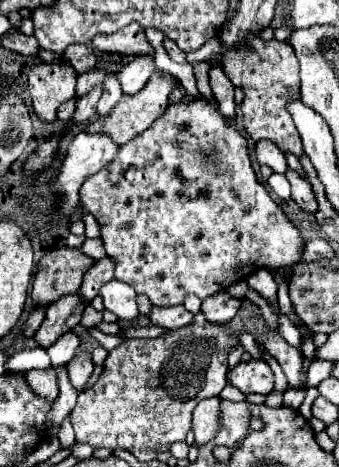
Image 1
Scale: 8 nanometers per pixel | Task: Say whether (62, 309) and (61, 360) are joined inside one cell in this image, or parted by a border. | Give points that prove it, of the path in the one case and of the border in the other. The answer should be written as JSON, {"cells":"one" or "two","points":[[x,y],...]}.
{"cells":"two","points":[[46,349],[50,348],[59,338],[62,338],[63,334],[66,334],[70,331],[74,331]]}

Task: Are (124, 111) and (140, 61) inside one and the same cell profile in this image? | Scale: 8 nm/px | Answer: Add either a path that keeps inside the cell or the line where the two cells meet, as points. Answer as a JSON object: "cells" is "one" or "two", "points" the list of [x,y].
{"cells":"two","points":[[124,95],[134,96],[142,92],[149,78],[157,70]]}

